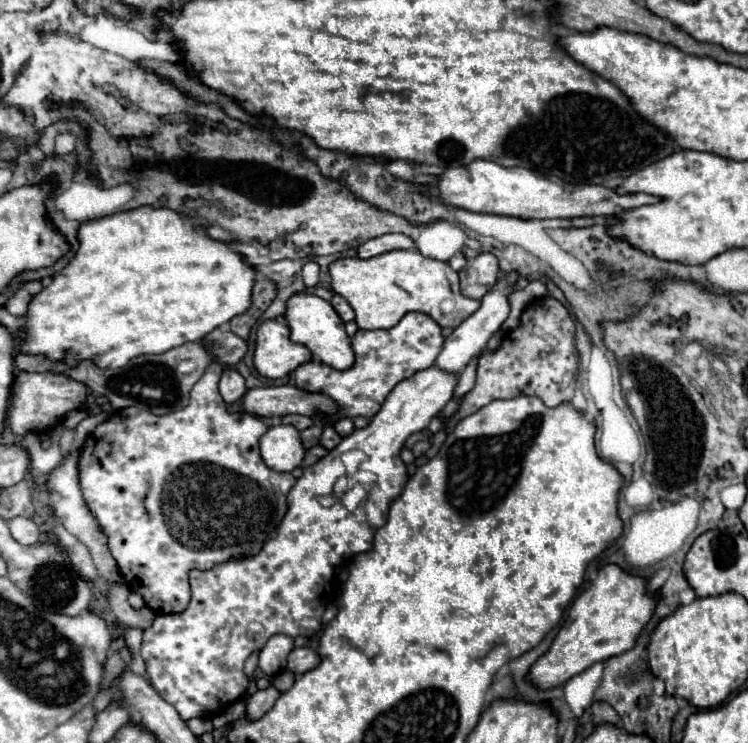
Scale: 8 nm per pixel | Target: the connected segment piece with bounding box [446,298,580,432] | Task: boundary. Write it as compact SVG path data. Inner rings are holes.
M538 298L524 314L522 324L508 332L500 348L484 354L478 360L476 386L462 398L458 414L448 420L446 432L452 432L454 424L464 416L478 412L482 406L498 398L516 398L526 388L526 396L538 396L548 406L558 406L574 398L578 384L580 360L576 354L576 324L568 308L554 298Z

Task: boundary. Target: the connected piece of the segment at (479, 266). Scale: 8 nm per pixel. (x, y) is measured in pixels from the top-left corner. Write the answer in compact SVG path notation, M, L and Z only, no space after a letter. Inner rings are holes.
M482 252L476 258L468 260L468 264L458 272L462 294L468 298L482 300L482 296L496 284L500 274L498 260L490 252Z

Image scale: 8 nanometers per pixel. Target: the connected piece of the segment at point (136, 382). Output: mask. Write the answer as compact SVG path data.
M188 342L178 348L172 348L162 354L152 354L136 360L134 364L120 368L120 370L100 370L92 362L82 362L78 368L68 368L64 362L50 362L44 356L16 356L16 366L26 372L62 372L72 376L74 380L84 382L92 392L98 396L106 396L110 400L112 410L122 410L128 406L136 406L140 410L154 412L158 416L172 414L176 410L182 410L188 406L190 400L190 388L200 380L208 366L208 356L204 356L204 348L200 348L200 342Z

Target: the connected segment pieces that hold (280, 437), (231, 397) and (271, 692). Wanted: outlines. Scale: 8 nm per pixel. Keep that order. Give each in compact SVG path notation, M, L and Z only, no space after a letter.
M290 424L270 426L260 438L260 456L264 464L276 472L292 472L304 460L304 446L300 444L300 432Z
M226 368L222 378L220 378L220 396L224 398L226 404L234 404L238 402L242 396L246 394L246 386L244 386L244 378L232 370L232 368Z
M270 686L266 690L254 692L254 696L250 696L250 700L246 704L246 708L248 708L248 720L262 718L274 706L274 702L278 700L278 696L280 696L280 692L274 686Z

